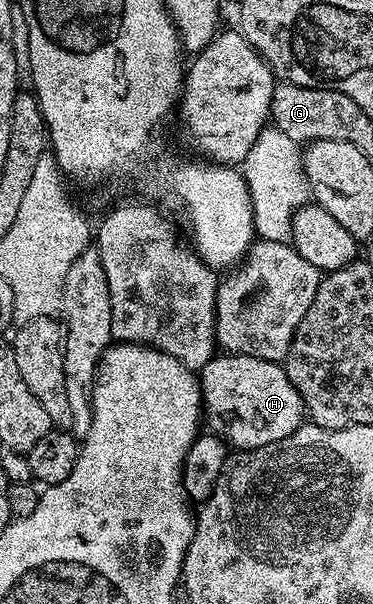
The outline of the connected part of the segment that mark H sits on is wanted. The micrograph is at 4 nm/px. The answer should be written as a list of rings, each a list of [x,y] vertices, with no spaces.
[[[236,355],[210,356],[209,362],[199,370],[201,376],[200,396],[203,398],[203,413],[208,419],[208,427],[218,437],[224,439],[237,451],[258,449],[272,441],[283,439],[294,433],[306,420],[305,404],[295,391],[291,379],[287,379],[284,368],[278,363]]]

